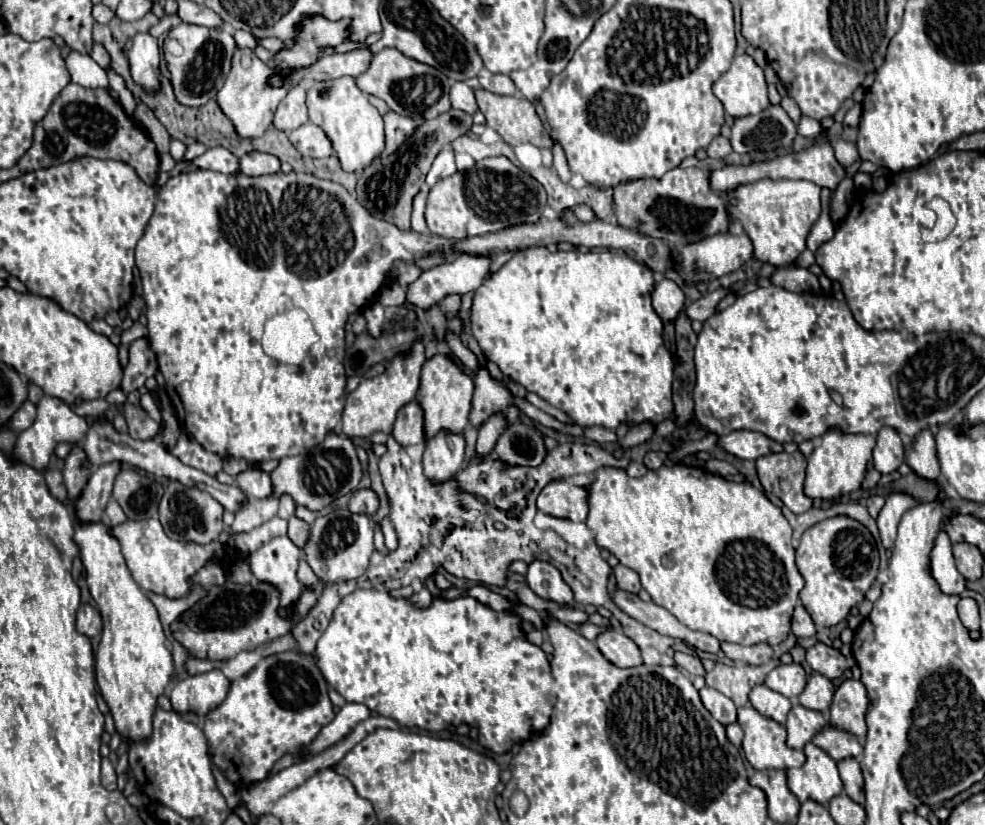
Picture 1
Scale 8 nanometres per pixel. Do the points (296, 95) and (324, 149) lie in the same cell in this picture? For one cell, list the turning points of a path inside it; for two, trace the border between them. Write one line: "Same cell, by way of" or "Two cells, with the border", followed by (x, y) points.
Two cells, with the border (288, 133), (292, 132), (293, 130), (296, 130), (297, 128), (300, 128), (301, 126), (303, 126), (303, 124), (306, 124), (309, 121)

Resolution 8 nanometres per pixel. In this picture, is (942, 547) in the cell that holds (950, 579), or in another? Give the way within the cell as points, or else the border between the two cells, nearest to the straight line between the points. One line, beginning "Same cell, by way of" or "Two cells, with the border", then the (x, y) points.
Same cell, by way of (947, 563)

